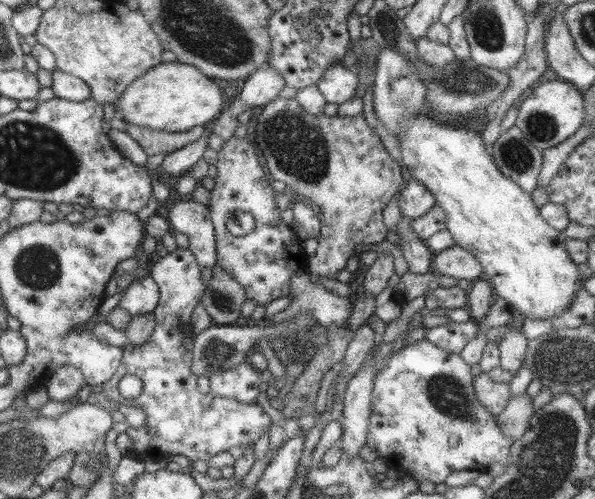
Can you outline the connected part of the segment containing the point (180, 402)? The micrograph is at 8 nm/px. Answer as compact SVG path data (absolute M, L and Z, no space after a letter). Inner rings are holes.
M188 247L176 248L164 257L150 260L148 270L159 292L153 310L156 326L145 344L122 348L116 373L101 388L101 394L118 405L139 407L146 416L144 426L125 430L132 441L129 456L144 463L164 460L170 454L181 454L190 462L208 462L210 456L228 451L230 446L254 444L271 425L262 408L256 403L243 404L230 398L216 397L212 392L201 394L196 387L197 379L190 371L194 335L190 317L205 288L194 254ZM125 375L134 375L142 381L142 393L136 399L126 400L118 393L118 381Z

